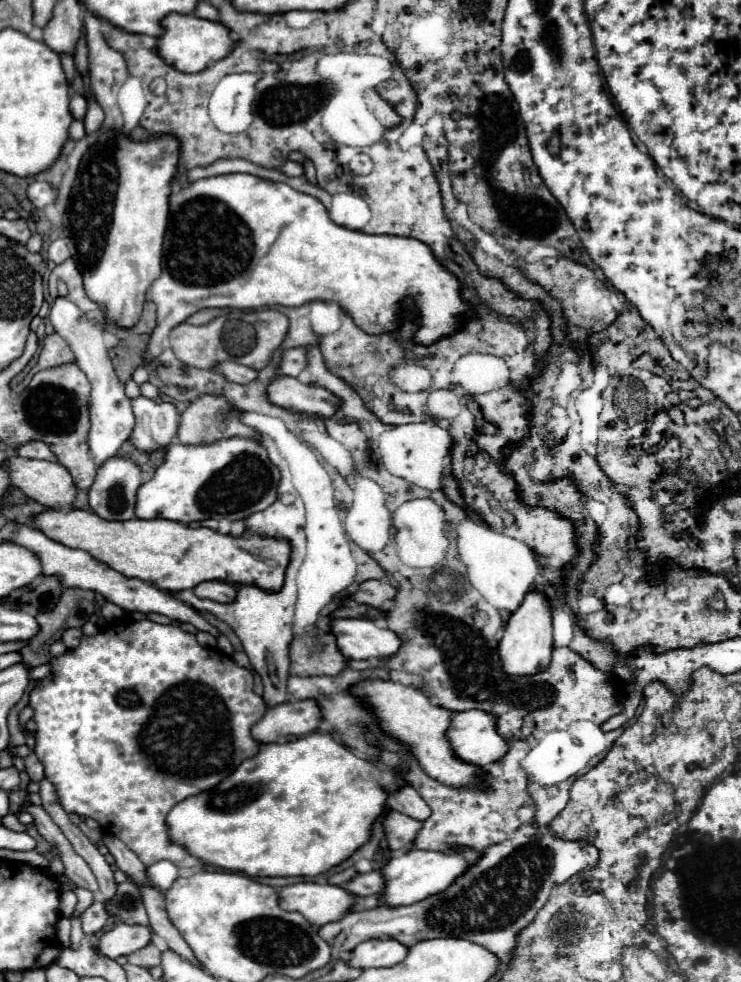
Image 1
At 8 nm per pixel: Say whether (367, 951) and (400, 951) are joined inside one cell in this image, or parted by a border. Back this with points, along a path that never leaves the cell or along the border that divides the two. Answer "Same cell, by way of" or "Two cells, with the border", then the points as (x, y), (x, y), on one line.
Same cell, by way of (380, 951)

